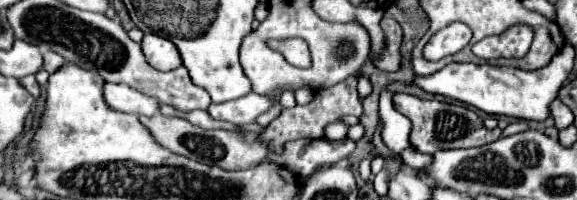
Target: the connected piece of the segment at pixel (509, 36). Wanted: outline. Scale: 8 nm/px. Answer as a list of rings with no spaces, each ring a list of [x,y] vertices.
[[[514,24],[500,36],[488,36],[472,46],[478,58],[520,58],[528,52],[534,30],[528,24]]]

